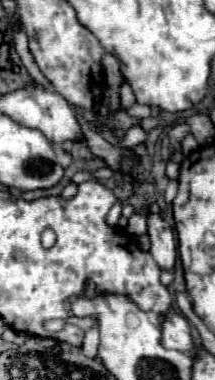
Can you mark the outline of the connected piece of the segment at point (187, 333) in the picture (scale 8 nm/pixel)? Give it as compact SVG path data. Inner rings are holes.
M168 314L164 322L160 324L162 328L162 344L164 348L170 350L180 350L180 352L194 352L194 332L188 320L180 314Z

